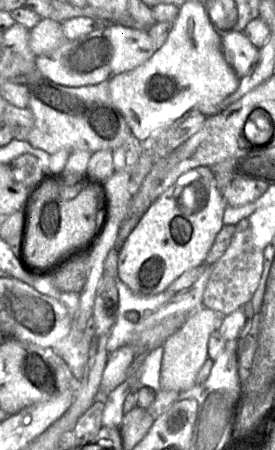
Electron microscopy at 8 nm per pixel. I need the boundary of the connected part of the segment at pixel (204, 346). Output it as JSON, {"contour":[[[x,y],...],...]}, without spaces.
{"contour":[[[203,307],[190,313],[184,324],[163,344],[160,387],[162,391],[184,392],[195,385],[198,371],[207,360],[208,342],[212,333],[218,329],[227,315]]]}

